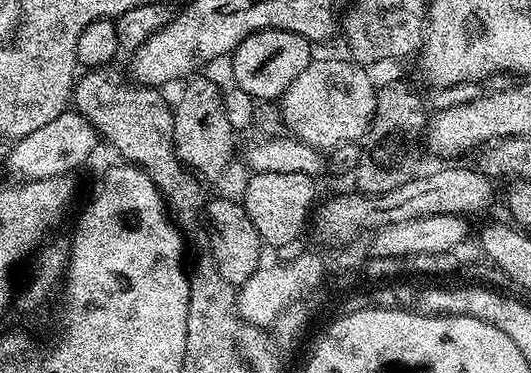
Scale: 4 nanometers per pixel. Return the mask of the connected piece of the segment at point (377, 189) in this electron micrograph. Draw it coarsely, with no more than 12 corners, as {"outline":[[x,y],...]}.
{"outline":[[406,80],[378,88],[353,170],[388,193],[418,176],[426,122]]}

